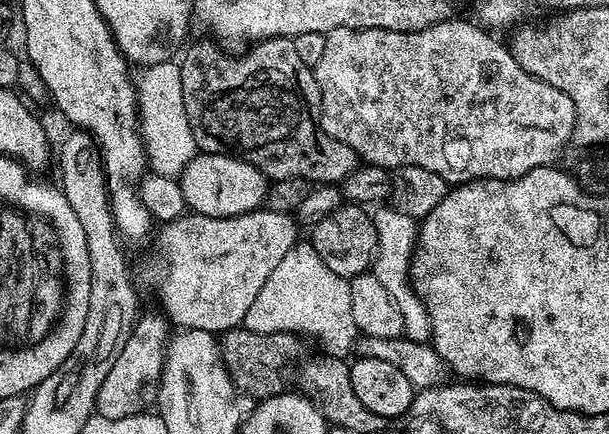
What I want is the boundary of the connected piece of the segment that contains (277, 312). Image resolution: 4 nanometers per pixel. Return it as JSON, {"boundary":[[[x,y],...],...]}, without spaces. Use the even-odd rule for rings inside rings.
{"boundary":[[[298,242],[283,261],[285,284],[270,282],[259,294],[255,294],[255,302],[251,302],[251,310],[247,310],[244,327],[253,332],[262,332],[265,336],[272,332],[296,332],[303,330],[327,330],[335,328],[337,322],[345,322],[345,318],[333,318],[333,275],[327,262],[319,258],[312,243]]]}

